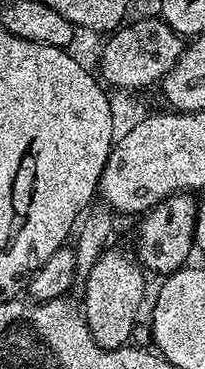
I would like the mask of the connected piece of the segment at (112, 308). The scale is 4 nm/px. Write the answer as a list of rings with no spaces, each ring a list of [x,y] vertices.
[[[107,249],[96,261],[96,265],[92,265],[92,269],[85,272],[86,292],[82,295],[82,303],[80,302],[80,310],[86,317],[86,324],[96,345],[100,345],[106,351],[125,347],[131,342],[130,334],[133,333],[134,326],[138,323],[138,314],[141,313],[142,302],[146,299],[146,278],[148,278],[142,264],[129,250],[128,252],[114,250]]]

